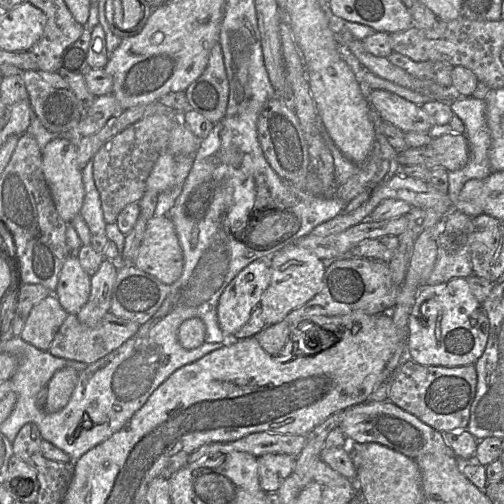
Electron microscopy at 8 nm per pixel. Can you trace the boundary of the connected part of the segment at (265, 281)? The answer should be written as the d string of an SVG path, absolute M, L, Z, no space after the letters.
M269 259L255 260L241 270L221 294L217 317L229 340L247 323L271 279Z

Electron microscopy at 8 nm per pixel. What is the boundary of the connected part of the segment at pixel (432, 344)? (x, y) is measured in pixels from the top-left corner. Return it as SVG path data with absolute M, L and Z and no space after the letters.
M463 277L423 285L411 308L407 326L407 357L423 366L474 365L484 352L489 336L487 313Z

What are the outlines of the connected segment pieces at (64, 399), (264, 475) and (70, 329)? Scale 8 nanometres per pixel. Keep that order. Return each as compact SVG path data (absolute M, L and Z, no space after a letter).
M71 367L62 368L54 373L47 384L47 399L43 410L55 413L69 402L78 381L79 372Z
M265 454L256 457L259 482L266 493L277 492L281 483L293 473L295 458L287 454Z
M110 311L94 327L81 324L74 314L68 314L56 333L48 351L55 357L92 364L119 348L133 337L140 325L134 321L120 318Z

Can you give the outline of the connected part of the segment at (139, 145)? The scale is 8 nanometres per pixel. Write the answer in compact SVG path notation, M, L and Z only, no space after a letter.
M159 113L130 125L97 151L93 157L93 178L100 194L106 224L116 223L122 209L131 203L139 203L146 192L146 180L160 155L167 150L169 137L181 114Z

